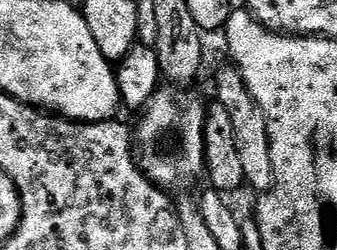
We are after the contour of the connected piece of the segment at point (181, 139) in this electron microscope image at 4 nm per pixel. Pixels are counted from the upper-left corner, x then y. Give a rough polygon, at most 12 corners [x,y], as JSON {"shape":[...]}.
{"shape":[[157,89],[139,114],[140,170],[165,191],[204,173],[206,105]]}

